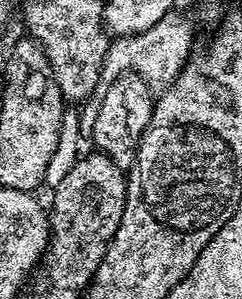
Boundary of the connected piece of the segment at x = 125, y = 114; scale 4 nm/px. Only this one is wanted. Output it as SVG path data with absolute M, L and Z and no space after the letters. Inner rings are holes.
M137 74L121 75L107 87L104 99L99 99L97 116L94 121L90 141L95 149L106 155L114 164L121 168L128 168L136 161L136 150L140 146L140 138L148 129L152 119L154 94L149 85ZM152 93L152 94L151 94Z

